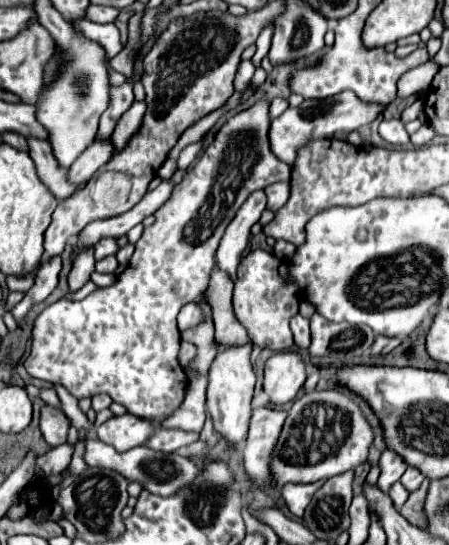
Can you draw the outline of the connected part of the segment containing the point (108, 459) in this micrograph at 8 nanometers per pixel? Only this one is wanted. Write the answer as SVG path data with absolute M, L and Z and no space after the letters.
M86 439L84 461L86 461L88 467L106 467L106 469L118 471L128 481L138 481L150 493L156 493L156 495L162 495L162 497L174 495L180 487L184 487L188 481L192 481L198 475L198 467L188 457L180 457L178 453L160 453L160 451L152 451L144 445L134 447L126 453L116 453L110 445L106 445L98 439Z

